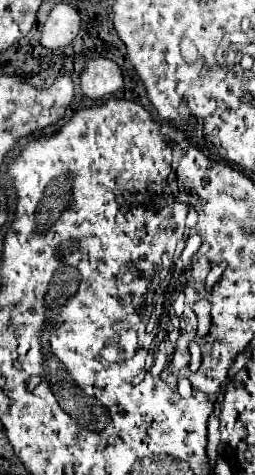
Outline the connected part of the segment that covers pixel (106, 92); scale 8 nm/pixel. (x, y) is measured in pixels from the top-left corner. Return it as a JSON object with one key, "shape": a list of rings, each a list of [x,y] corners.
{"shape":[[[95,57],[85,65],[79,81],[87,97],[103,99],[123,87],[123,73],[115,61],[107,57]]]}

